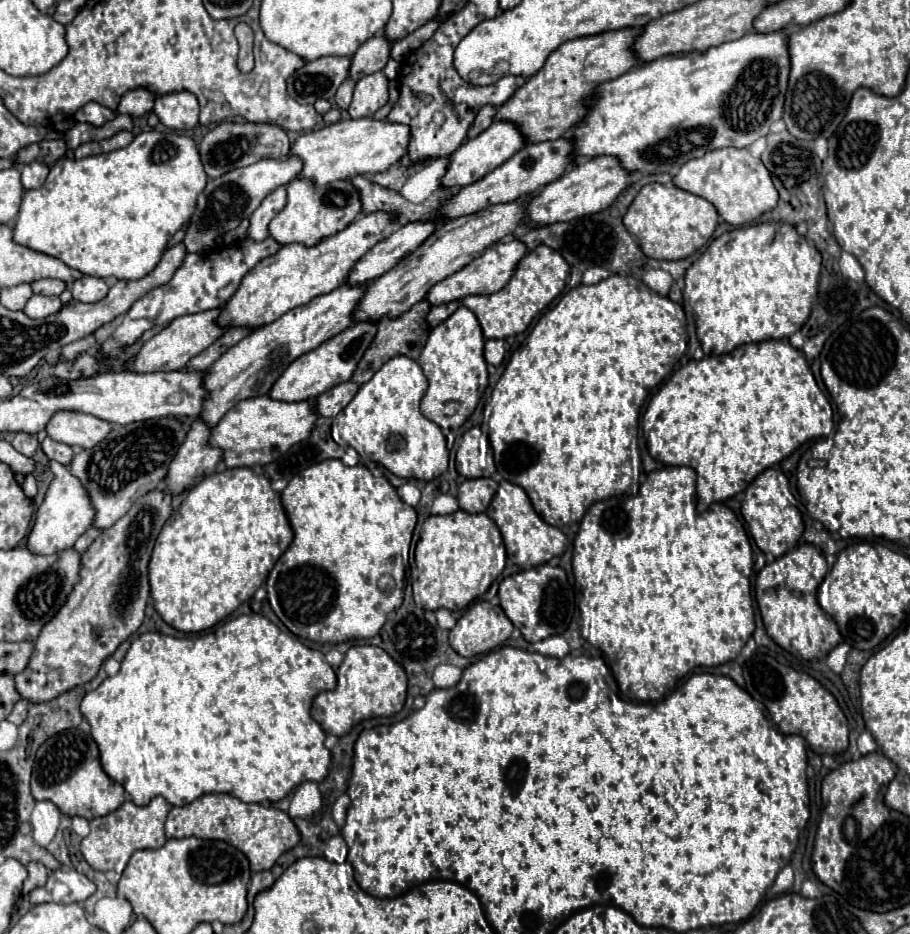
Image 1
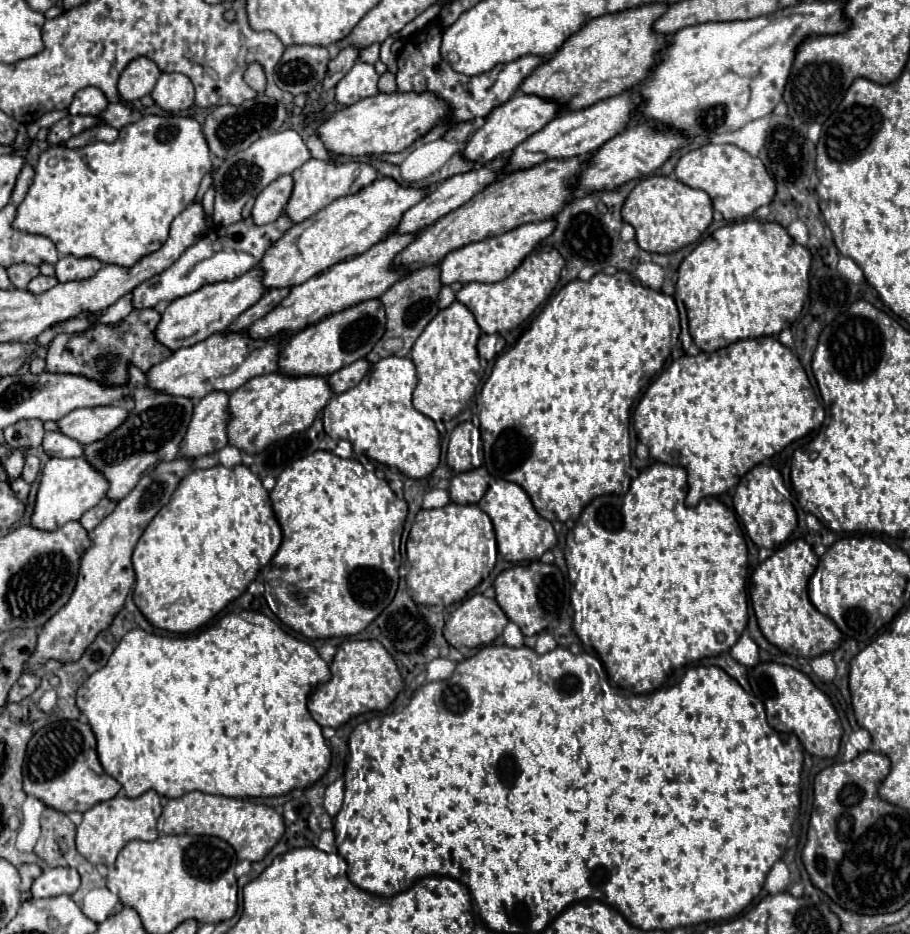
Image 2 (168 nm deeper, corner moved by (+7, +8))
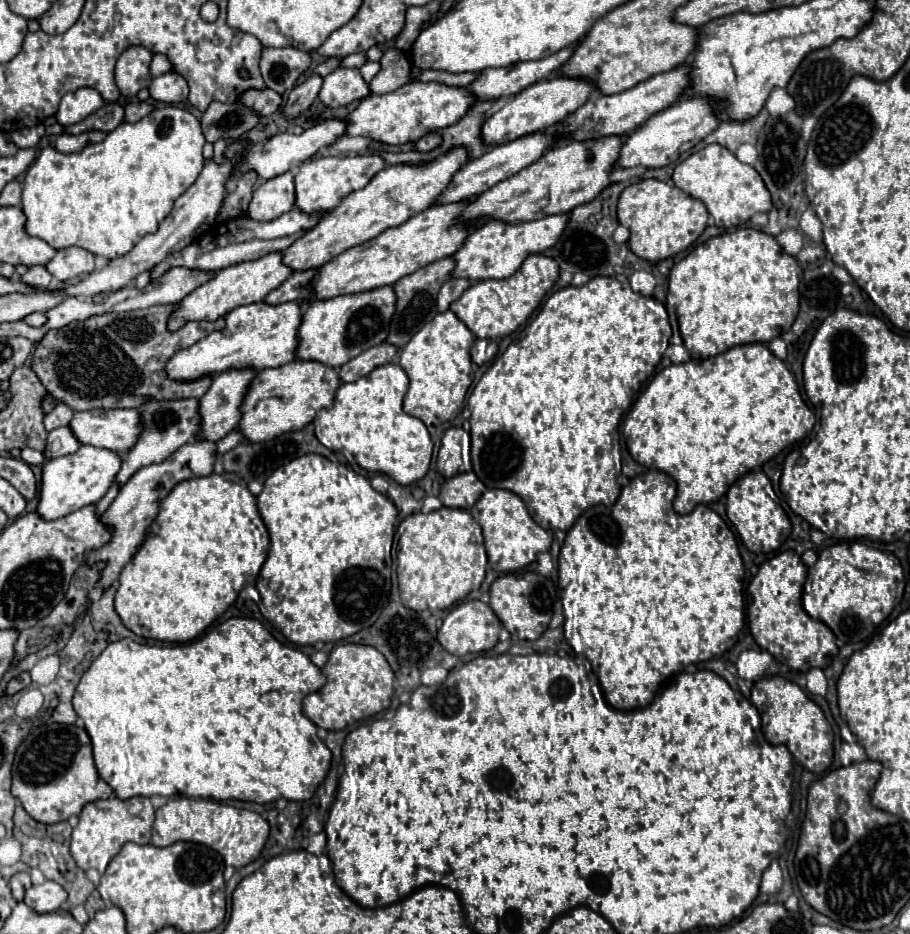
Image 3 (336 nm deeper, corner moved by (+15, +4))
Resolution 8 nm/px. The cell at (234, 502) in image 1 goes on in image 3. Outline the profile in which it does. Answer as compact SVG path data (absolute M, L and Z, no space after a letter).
M209 474L179 482L161 502L159 514L135 556L123 566L115 610L123 624L143 638L161 642L189 642L219 618L237 598L251 576L257 576L269 552L269 532L259 516L257 498L237 474Z

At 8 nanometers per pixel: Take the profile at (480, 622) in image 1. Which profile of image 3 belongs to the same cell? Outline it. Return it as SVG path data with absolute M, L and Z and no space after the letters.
M469 600L469 602L457 604L447 614L447 618L443 620L443 626L439 628L437 640L449 654L465 656L467 652L491 650L499 640L499 632L501 632L501 622L495 616L495 612L489 608L489 604L483 604L481 600Z

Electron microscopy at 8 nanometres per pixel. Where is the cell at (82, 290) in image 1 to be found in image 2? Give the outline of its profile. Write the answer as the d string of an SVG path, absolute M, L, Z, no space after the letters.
M73 254L61 256L59 262L55 264L55 272L59 282L69 282L69 280L85 280L93 276L101 268L101 262L97 258L77 258Z

